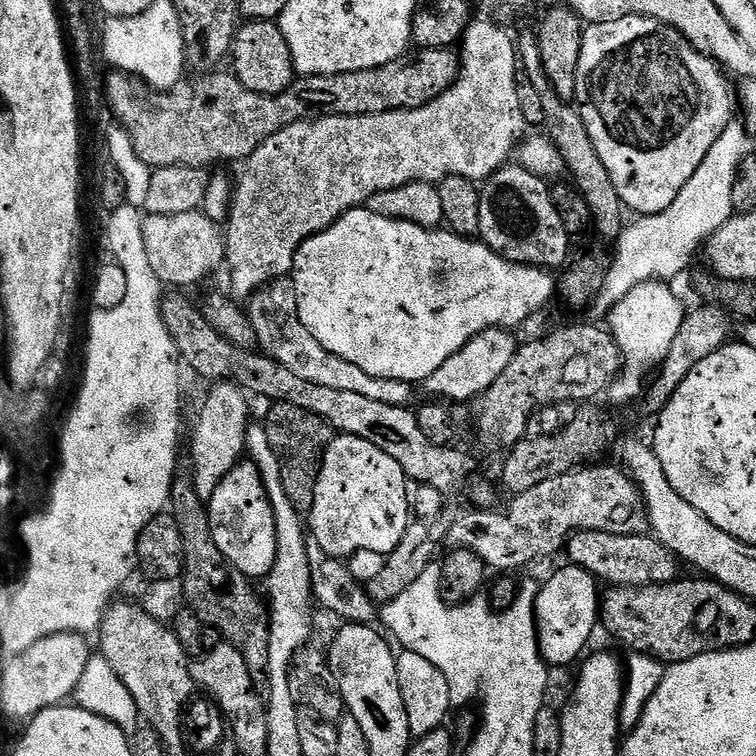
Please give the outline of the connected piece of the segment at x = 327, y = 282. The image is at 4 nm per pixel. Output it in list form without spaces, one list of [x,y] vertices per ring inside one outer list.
[[[366,206],[350,210],[342,218],[338,218],[326,230],[322,230],[316,236],[309,238],[296,252],[296,261],[292,263],[291,283],[296,289],[296,301],[298,302],[298,318],[318,342],[326,350],[338,354],[338,358],[346,358],[346,362],[354,362],[354,366],[366,370],[374,378],[390,378],[391,380],[405,380],[410,385],[423,382],[446,362],[470,338],[474,338],[479,332],[484,332],[488,328],[507,328],[516,330],[519,324],[524,324],[535,312],[540,312],[548,303],[554,300],[554,276],[553,273],[543,268],[531,268],[525,264],[512,264],[504,260],[494,250],[490,250],[488,245],[476,238],[459,236],[451,230],[441,230],[440,228],[423,228],[417,224],[411,224],[405,220],[391,220],[382,218],[374,214]]]

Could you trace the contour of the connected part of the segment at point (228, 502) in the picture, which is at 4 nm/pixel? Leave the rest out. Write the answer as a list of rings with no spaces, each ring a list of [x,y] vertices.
[[[241,462],[218,482],[218,490],[206,501],[214,542],[232,567],[249,578],[267,577],[278,550],[274,510],[268,501],[260,470],[251,462]]]

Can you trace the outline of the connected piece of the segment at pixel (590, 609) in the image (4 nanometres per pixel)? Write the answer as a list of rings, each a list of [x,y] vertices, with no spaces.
[[[567,567],[558,569],[545,584],[539,585],[536,600],[536,629],[539,632],[540,652],[552,666],[575,665],[585,655],[584,647],[592,636],[592,627],[597,627],[600,614],[602,592],[601,589],[596,589],[596,577],[581,568]]]

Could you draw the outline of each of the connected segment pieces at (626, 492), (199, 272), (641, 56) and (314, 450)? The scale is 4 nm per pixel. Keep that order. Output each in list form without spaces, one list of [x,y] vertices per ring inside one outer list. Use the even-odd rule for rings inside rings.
[[[580,466],[575,470],[570,470],[561,476],[555,476],[549,480],[538,482],[538,486],[530,486],[530,490],[525,492],[517,492],[511,497],[512,505],[505,512],[496,512],[497,510],[471,510],[465,516],[456,516],[452,521],[451,528],[446,533],[446,544],[449,549],[465,548],[474,554],[478,554],[478,558],[482,558],[482,562],[489,569],[497,568],[500,574],[512,574],[515,568],[524,568],[527,564],[532,564],[535,560],[540,560],[543,556],[552,556],[556,551],[563,549],[567,545],[569,536],[574,532],[585,532],[586,530],[598,530],[602,534],[622,534],[623,536],[643,536],[649,531],[648,509],[644,506],[644,497],[640,495],[640,488],[633,482],[627,471],[616,468],[596,468],[600,466]]]
[[[197,210],[184,214],[169,216],[145,215],[142,222],[142,242],[146,246],[146,258],[150,258],[150,270],[159,278],[161,285],[170,285],[176,290],[188,290],[191,284],[204,280],[216,267],[223,265],[226,260],[226,236],[221,225]]]
[[[627,16],[618,18],[614,22],[602,22],[585,27],[582,38],[582,50],[578,58],[576,75],[576,100],[578,111],[585,123],[586,130],[589,131],[593,140],[594,149],[598,152],[598,157],[609,171],[610,178],[613,179],[614,188],[620,195],[620,200],[625,209],[633,208],[634,213],[641,217],[656,215],[660,211],[666,210],[679,192],[688,182],[691,176],[700,167],[710,148],[722,137],[723,132],[733,121],[732,104],[734,108],[734,94],[730,92],[727,73],[711,57],[697,51],[695,47],[676,28],[669,28],[667,24],[662,24],[649,16]]]
[[[273,403],[269,408],[272,409],[268,417],[263,417],[262,423],[266,438],[270,438],[270,446],[280,463],[282,490],[286,490],[286,498],[290,498],[290,506],[294,506],[296,512],[311,513],[320,467],[334,439],[333,430],[327,422],[318,418],[318,414],[310,414],[310,410],[302,410],[299,406]]]

